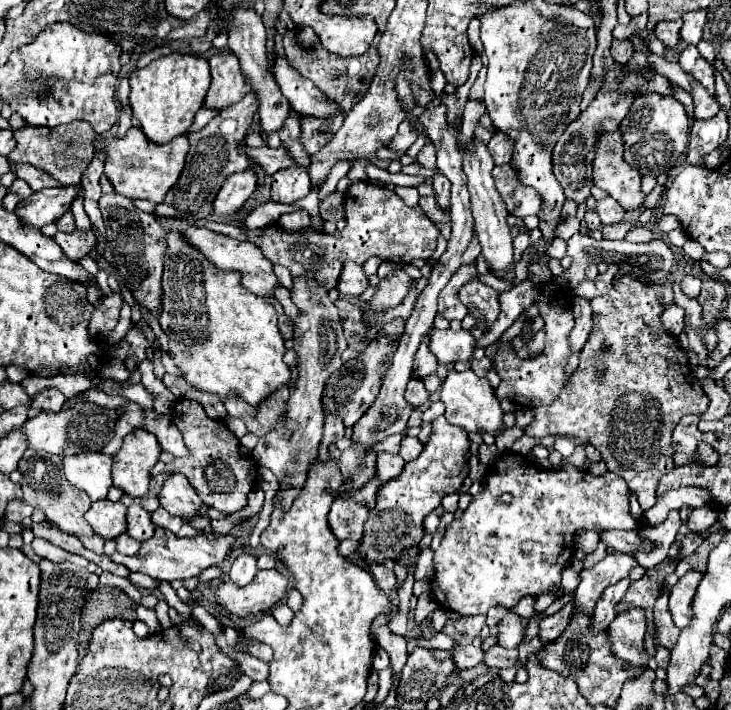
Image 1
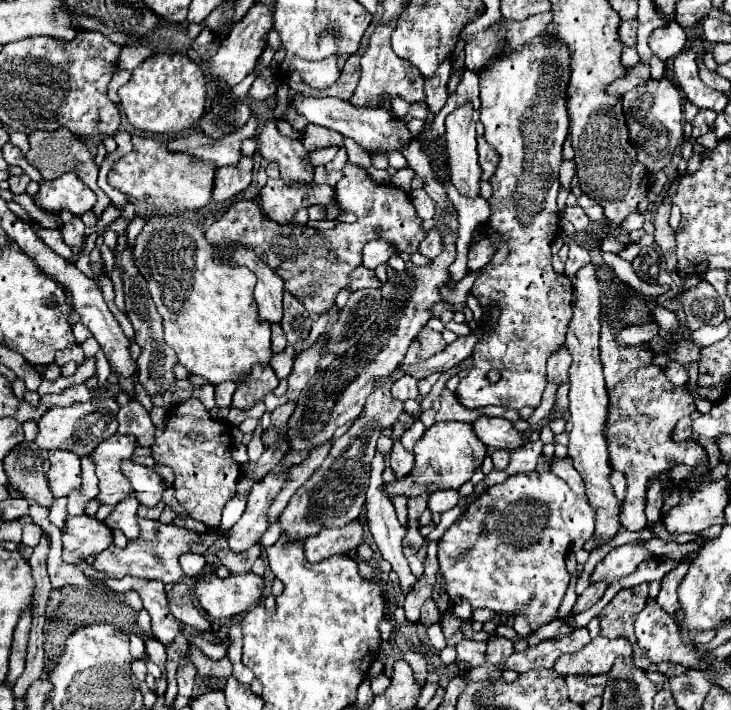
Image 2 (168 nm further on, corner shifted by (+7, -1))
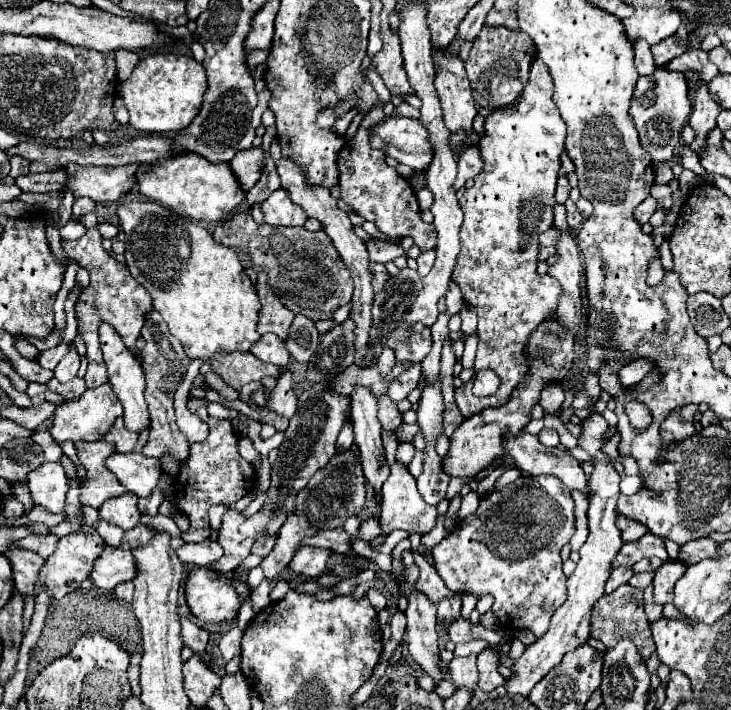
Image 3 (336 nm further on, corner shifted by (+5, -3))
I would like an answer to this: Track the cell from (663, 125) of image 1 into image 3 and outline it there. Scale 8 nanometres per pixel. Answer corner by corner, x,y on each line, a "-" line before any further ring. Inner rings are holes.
656,69
652,75
638,79
630,105
630,117
634,119
636,131
640,135
640,145
650,153
654,163
672,161
674,149
680,143
680,129
686,125
688,115
690,115
690,99
688,99
688,85
682,73

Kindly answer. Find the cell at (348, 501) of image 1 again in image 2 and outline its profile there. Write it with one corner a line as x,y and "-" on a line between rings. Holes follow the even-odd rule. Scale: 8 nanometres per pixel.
352,521
340,529
324,529
316,537
308,537
304,541
304,555
310,563
324,561
332,555
350,553
362,541
362,525
360,521

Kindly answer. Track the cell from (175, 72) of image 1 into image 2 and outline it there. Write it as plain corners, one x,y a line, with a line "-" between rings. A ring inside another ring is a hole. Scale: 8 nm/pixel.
156,53
140,63
130,81
118,91
128,123
152,133
180,133
192,127
206,107
206,79
202,69
178,53

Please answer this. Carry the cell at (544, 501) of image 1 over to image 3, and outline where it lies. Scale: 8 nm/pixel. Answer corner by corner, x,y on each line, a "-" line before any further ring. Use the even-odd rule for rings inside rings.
542,475
542,477
520,477
518,481
510,483
506,489
496,493
496,501
488,495
488,511
480,517
468,517
464,521
460,521
456,525
456,529
446,535
434,549
432,549
432,557
434,557
434,567
438,571
438,575
444,579
446,587
454,593
472,593
476,597
482,595
492,595
494,597
494,605
492,605
492,613
496,615
496,619
500,621
502,627
506,629
530,629
536,637
542,637
550,625
550,617
554,615
554,611
566,601
566,575
562,573
562,559
560,559
560,549
572,539
572,535
576,533
576,517
574,517
574,499
570,497
570,489
566,489
566,485
562,485
562,481
558,481
558,477
550,477
550,475

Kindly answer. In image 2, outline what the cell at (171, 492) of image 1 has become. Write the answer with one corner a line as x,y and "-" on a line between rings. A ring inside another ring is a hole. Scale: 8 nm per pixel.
124,459
124,463
120,467
122,467
124,475
130,479
134,495
142,505
154,507
162,499
162,491
168,485
164,483
164,479
152,467
138,465
132,459

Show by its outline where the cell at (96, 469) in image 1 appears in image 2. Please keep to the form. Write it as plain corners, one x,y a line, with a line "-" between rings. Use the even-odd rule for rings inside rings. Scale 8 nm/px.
50,451
50,469
46,471
48,487
54,495
66,497
70,489
80,489
80,457
72,451

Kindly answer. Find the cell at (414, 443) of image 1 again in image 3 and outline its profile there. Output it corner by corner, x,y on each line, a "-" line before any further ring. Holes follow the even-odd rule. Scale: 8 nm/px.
396,461
392,465
392,473
388,477
388,481
384,483
382,487
382,509
380,509
380,527
382,527
382,533
370,541
372,549
380,549
386,541
386,537
394,531
394,529
406,529
408,533
428,533
434,525
436,525
436,507
428,505
418,489
416,489
416,479
410,475
408,467
400,461

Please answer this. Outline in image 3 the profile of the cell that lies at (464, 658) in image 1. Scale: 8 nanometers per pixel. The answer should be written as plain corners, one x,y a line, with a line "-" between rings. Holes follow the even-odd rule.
460,597
442,599
442,601
438,603
438,621
448,627
454,619
460,617
460,609
462,609
462,599
460,599

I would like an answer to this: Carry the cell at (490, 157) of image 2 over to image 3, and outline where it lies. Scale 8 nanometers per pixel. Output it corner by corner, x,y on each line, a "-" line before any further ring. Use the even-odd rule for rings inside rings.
470,145
462,157
458,159
458,177
454,183
454,189
460,189
466,185
468,179
474,179
476,175
480,175
484,171
484,161
480,157
480,147
478,145

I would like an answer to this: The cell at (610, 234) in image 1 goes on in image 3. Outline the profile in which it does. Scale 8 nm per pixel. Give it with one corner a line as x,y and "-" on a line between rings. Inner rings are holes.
652,197
644,199
644,201
636,207
636,211
634,211
636,223
638,223
638,225
648,223
648,219
650,219
650,215
656,211
656,207
658,207
658,201
656,201
656,199
652,199

